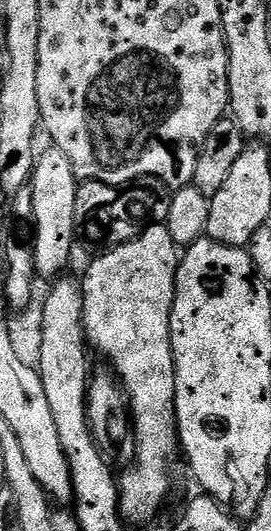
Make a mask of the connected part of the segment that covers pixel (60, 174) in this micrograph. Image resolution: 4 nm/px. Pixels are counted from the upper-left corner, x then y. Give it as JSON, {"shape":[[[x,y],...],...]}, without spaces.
{"shape":[[[53,146],[47,152],[39,151],[34,162],[34,173],[29,186],[32,192],[32,210],[34,216],[34,244],[32,253],[34,270],[39,277],[57,277],[67,271],[70,263],[70,251],[76,243],[76,194],[79,178],[72,170],[72,162],[64,154],[64,150]]]}

